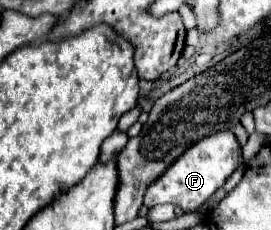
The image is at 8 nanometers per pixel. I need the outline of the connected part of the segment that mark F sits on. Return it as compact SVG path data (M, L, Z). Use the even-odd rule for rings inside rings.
M214 132L212 136L206 136L204 140L198 140L196 144L192 144L192 148L188 148L188 152L184 152L180 156L180 160L174 160L166 168L166 172L162 172L162 176L158 176L154 180L154 184L148 186L148 190L144 194L144 204L148 208L152 208L152 206L172 202L172 204L180 206L184 212L194 212L242 164L244 164L242 146L238 144L234 132Z

